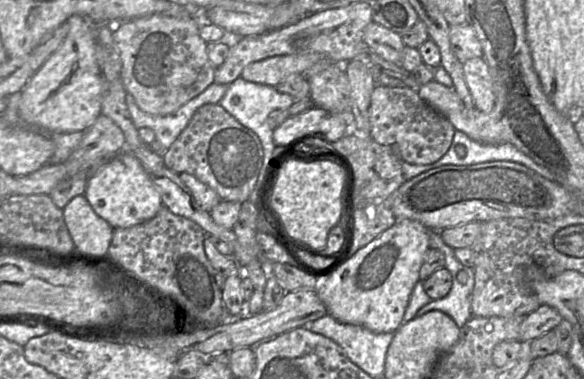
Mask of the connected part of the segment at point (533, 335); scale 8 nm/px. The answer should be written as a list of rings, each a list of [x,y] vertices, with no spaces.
[[[541,305],[538,309],[524,317],[519,331],[519,341],[530,343],[544,333],[554,330],[563,320],[561,314],[549,305]]]

